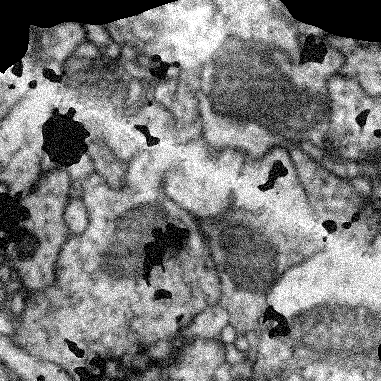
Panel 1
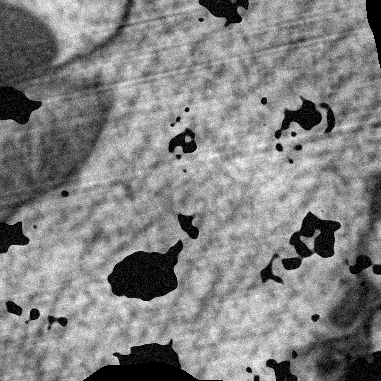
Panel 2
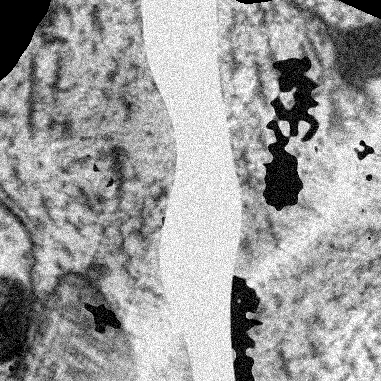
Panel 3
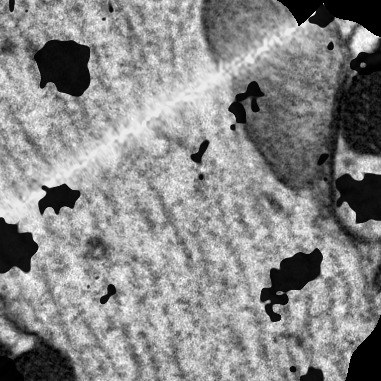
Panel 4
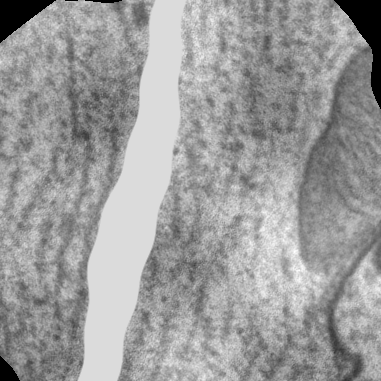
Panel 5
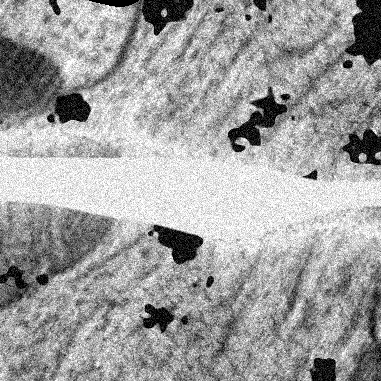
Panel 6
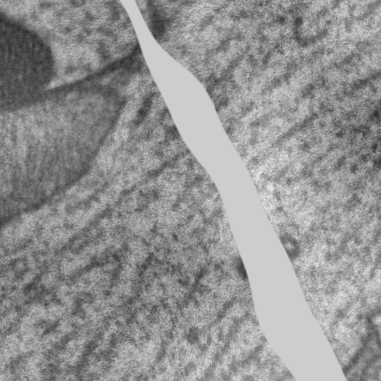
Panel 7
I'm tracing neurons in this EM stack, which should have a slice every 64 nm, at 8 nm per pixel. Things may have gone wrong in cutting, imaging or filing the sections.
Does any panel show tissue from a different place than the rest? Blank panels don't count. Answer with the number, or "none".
1

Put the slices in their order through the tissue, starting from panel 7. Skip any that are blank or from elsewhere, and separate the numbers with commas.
7, 4, 5, 2, 3, 6

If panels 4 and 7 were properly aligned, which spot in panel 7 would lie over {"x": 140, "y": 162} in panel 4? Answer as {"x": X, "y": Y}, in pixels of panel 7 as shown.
{"x": 158, "y": 256}

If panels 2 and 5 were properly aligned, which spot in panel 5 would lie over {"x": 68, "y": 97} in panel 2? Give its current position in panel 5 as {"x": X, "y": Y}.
{"x": 342, "y": 232}

